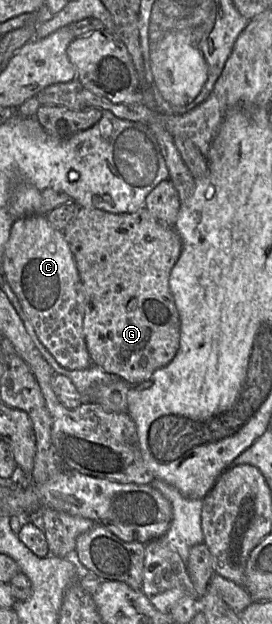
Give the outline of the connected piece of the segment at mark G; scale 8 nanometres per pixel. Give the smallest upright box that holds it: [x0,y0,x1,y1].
[63,207,182,385]

